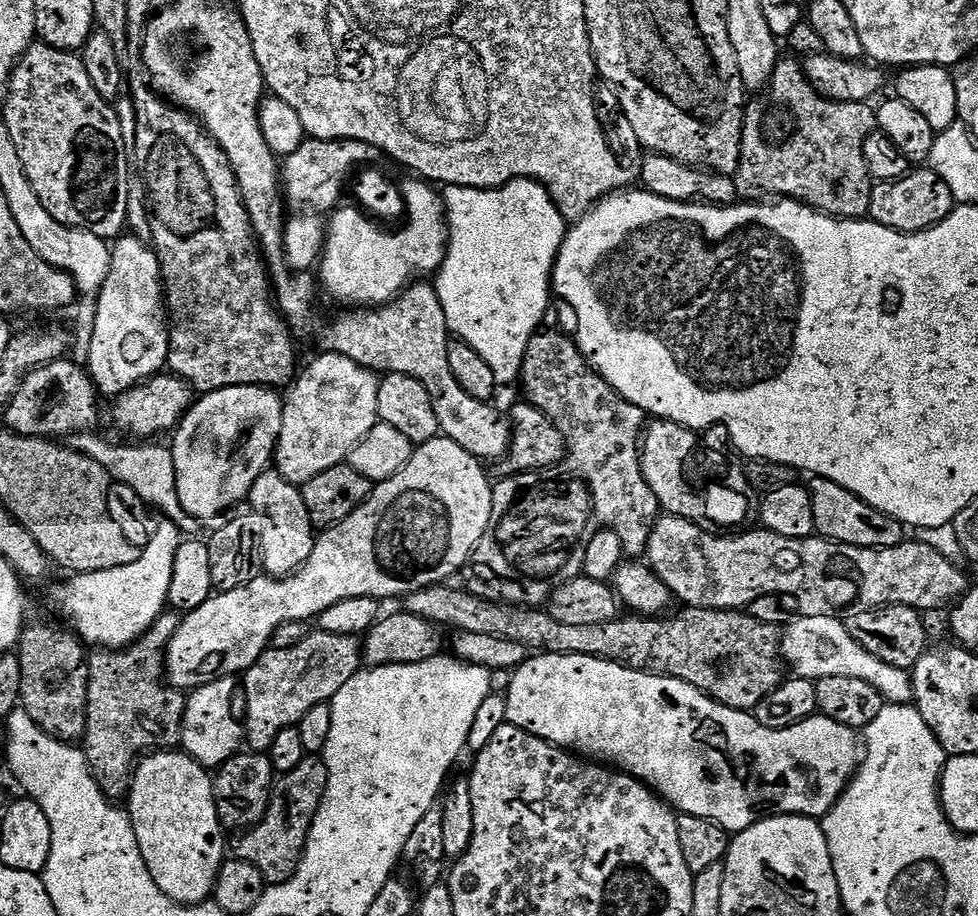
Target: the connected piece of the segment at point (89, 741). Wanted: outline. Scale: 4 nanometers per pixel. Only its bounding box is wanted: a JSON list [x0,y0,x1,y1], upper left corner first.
[82,610,186,802]

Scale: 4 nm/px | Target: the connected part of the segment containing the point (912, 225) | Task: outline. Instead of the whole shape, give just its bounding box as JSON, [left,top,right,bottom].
[868,166,953,232]

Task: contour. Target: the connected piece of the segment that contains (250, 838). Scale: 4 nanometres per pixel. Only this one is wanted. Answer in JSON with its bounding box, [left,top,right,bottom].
[235,754,328,885]

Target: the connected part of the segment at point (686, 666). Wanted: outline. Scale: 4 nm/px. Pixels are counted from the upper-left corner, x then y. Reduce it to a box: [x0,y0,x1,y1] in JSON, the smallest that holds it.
[403,584,782,710]

